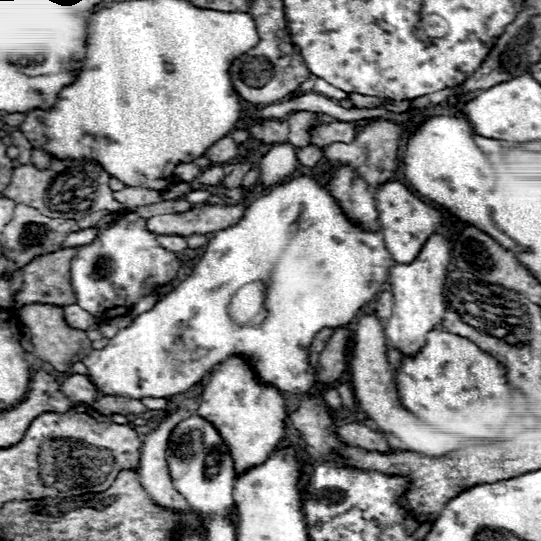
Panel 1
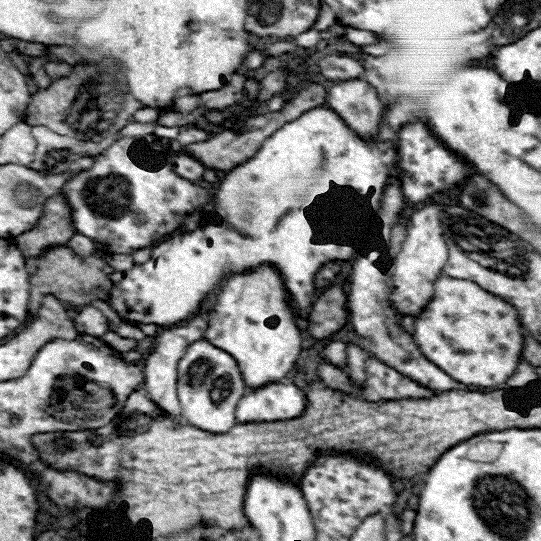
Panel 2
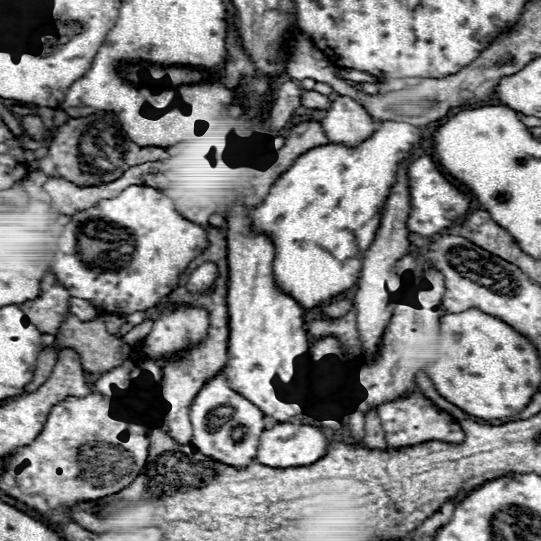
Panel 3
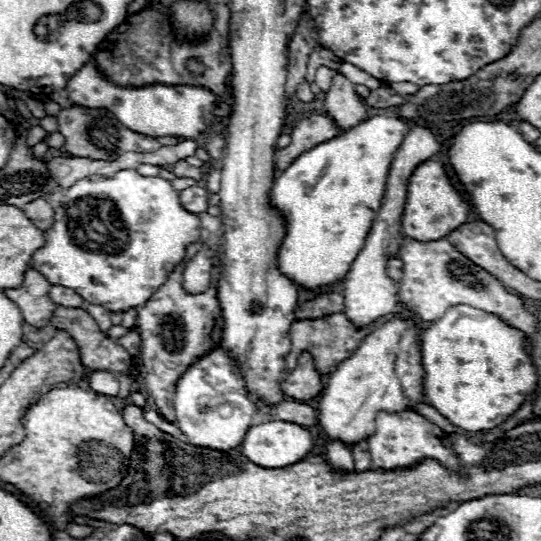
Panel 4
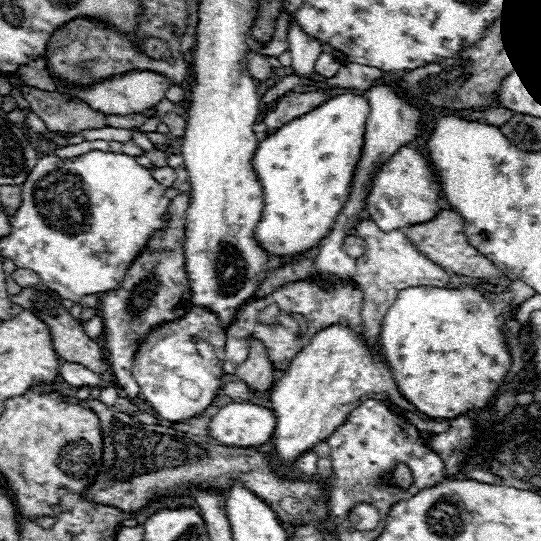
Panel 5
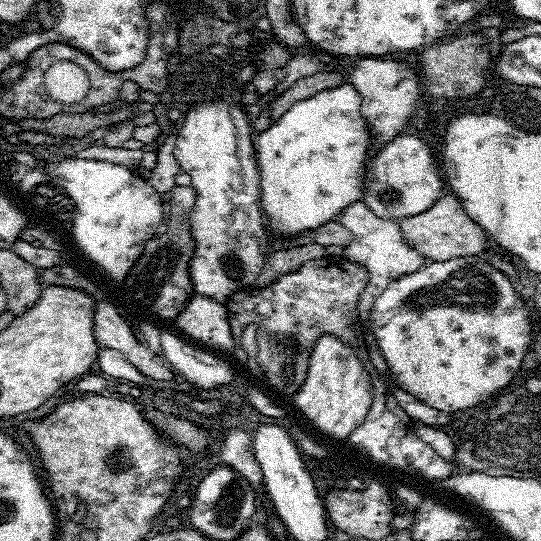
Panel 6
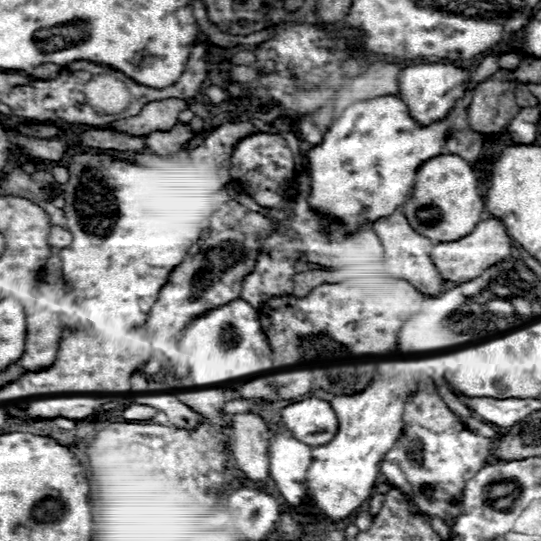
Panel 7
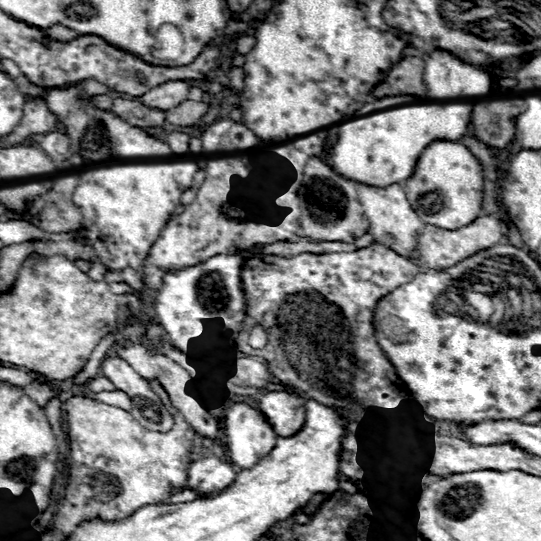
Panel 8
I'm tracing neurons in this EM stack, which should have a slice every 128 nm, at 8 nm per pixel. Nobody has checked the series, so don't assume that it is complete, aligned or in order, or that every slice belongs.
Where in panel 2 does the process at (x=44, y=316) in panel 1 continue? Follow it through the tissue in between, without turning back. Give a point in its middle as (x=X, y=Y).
(x=62, y=274)

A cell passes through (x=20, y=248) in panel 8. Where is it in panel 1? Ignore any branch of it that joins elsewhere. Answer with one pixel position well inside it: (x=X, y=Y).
(x=47, y=279)

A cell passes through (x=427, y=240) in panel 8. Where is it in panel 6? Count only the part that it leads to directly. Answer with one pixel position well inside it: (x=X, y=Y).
(x=443, y=232)

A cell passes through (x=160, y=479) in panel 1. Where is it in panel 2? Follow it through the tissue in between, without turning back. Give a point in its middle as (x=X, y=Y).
(x=161, y=372)

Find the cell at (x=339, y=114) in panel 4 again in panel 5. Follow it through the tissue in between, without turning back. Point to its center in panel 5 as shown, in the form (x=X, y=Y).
(x=306, y=51)

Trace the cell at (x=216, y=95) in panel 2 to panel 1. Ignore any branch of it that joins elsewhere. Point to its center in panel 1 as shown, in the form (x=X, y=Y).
(x=225, y=151)

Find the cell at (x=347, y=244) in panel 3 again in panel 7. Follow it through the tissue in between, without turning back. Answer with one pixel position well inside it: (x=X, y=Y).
(x=365, y=167)

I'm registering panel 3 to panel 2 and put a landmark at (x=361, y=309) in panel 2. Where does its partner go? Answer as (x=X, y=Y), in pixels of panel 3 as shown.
(x=369, y=349)

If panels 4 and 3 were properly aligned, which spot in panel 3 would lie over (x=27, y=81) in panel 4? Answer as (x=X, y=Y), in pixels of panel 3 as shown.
(x=28, y=95)

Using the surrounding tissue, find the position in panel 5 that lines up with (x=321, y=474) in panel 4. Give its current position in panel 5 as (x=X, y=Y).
(x=282, y=459)

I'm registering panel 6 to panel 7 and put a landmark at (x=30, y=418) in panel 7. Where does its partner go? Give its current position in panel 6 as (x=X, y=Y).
(x=1, y=401)

